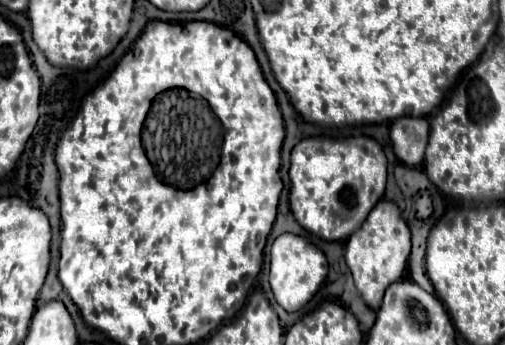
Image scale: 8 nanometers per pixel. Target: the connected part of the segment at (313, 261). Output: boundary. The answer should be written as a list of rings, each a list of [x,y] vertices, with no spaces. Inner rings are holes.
[[[281,234],[275,238],[271,246],[271,272],[269,272],[269,284],[275,294],[275,300],[287,310],[295,312],[301,306],[305,306],[311,296],[319,290],[321,282],[327,276],[327,260],[325,254],[297,234]]]

